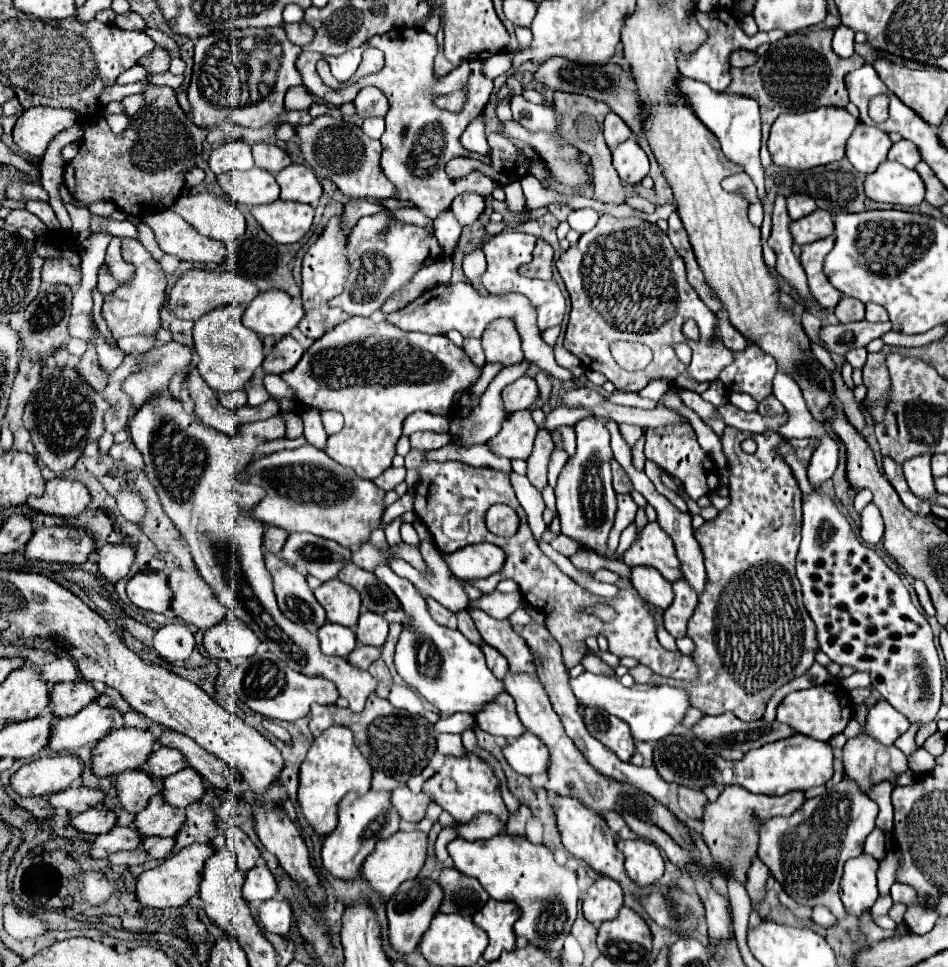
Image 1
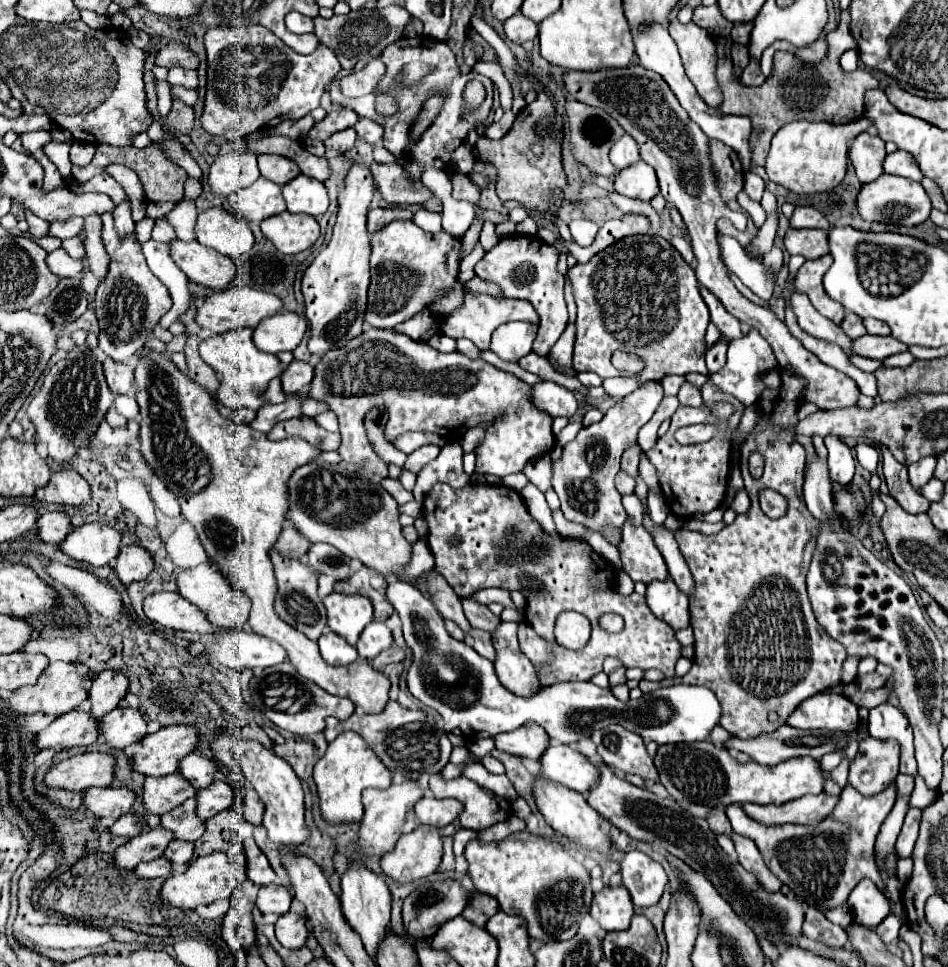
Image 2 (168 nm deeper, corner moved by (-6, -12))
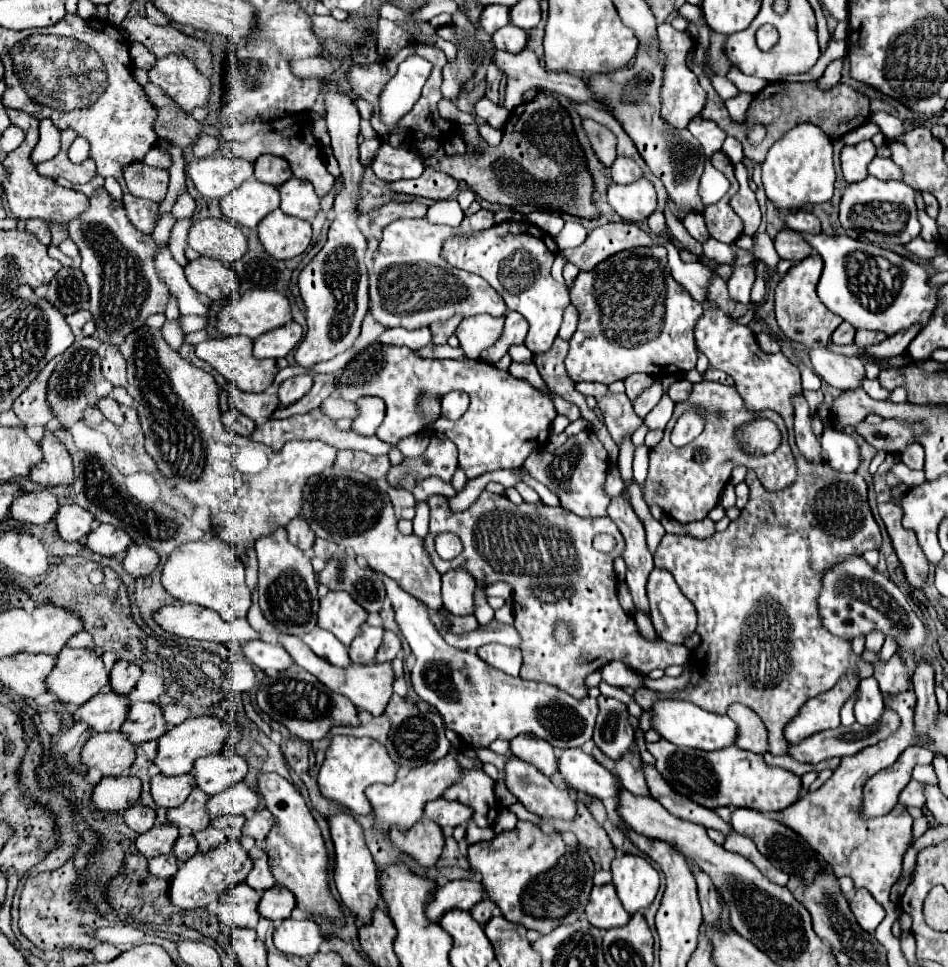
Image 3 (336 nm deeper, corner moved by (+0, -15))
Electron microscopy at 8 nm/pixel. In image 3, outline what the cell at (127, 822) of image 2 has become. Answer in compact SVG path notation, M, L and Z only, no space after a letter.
M137 801L133 807L129 807L129 809L125 811L123 821L125 821L133 831L145 833L145 831L149 831L149 829L155 825L155 817L157 817L155 809L145 807L145 805L141 805L141 801Z

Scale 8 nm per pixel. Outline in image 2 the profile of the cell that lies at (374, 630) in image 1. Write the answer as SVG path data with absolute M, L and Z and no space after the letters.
M371 622L361 632L359 642L357 642L357 650L359 650L359 656L361 658L371 660L379 652L383 652L385 648L391 648L391 644L393 644L391 630L383 622Z

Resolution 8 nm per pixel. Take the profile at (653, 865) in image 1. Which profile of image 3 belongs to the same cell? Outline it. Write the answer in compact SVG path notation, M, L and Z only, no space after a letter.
M621 855L611 863L613 885L623 907L633 915L649 907L659 891L659 873L639 855Z

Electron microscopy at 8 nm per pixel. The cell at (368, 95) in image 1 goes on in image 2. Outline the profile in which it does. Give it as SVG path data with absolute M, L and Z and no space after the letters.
M361 118L361 120L355 124L355 130L357 130L359 138L367 140L369 144L375 144L375 142L381 142L381 140L383 140L383 126L377 124L377 122L371 120L371 118Z

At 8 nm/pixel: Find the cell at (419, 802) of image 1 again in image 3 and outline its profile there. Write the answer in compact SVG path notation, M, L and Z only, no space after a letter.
M435 799L425 805L425 817L435 821L441 827L457 827L473 817L473 809L467 805L461 805L457 801L447 801L447 799Z

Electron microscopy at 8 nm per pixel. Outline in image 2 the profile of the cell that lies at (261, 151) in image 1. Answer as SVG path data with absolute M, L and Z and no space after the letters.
M259 154L259 172L279 186L285 186L289 180L301 174L293 160L279 154Z

